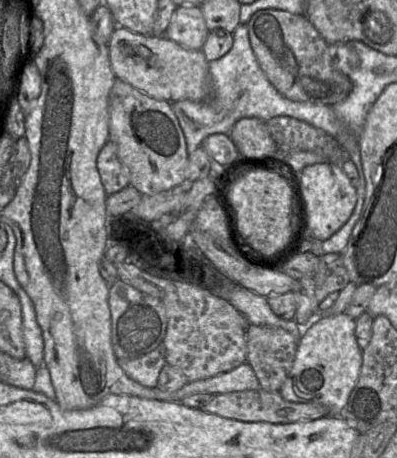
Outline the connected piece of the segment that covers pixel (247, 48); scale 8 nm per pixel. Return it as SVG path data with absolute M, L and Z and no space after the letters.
M239 24L232 33L233 45L221 58L209 61L210 94L201 101L179 100L171 102L183 131L188 154L192 154L204 139L216 133L228 134L233 125L241 118L255 117L268 121L276 116L289 116L322 129L337 139L344 149L346 158L350 159L357 168L359 182L357 186L357 203L348 221L330 238L323 241L323 252L342 253L348 243L356 222L360 218L366 195L366 179L362 173L360 146L358 136L349 131L338 118L331 106L310 102L292 101L281 93L268 81L251 48L246 24Z

